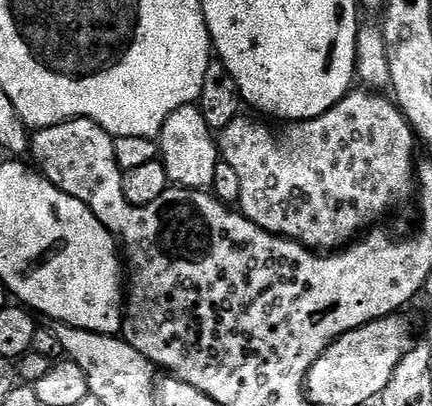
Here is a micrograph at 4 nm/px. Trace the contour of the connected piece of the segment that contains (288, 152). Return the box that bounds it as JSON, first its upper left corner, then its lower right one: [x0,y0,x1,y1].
[216,89,416,253]

